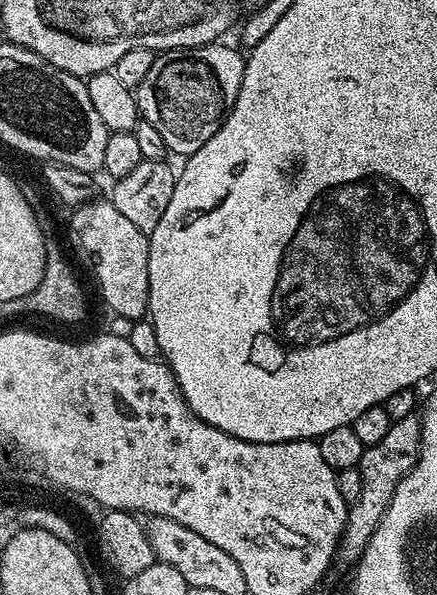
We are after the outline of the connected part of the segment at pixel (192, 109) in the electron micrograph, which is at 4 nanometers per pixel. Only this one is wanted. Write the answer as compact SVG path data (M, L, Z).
M219 41L205 43L203 47L175 47L173 51L155 54L152 69L148 69L144 81L140 81L136 88L138 114L148 121L148 125L153 125L159 131L160 137L164 137L167 152L174 154L175 151L181 157L196 153L196 149L200 149L200 145L204 145L208 137L218 132L231 103L236 101L240 85L244 81L246 60L237 46L225 47L224 44L225 42Z

